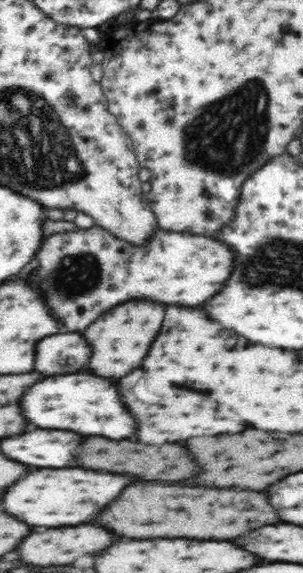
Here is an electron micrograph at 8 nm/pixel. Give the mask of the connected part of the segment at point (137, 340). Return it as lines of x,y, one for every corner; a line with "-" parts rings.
132,299
112,308
108,316
100,316
84,332
94,348
90,370
106,378
124,378
128,374
126,370
142,366
144,354
148,354
148,346
152,346
152,338
156,338
156,330
160,330
160,322
164,320
164,310
166,308
160,306
160,302
154,302
154,308
137,308
137,300

